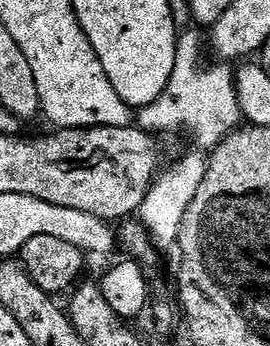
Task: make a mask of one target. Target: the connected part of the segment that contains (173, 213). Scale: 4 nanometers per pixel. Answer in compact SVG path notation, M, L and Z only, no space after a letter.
M190 28L178 37L175 47L175 63L173 76L169 76L169 84L153 104L142 107L137 114L137 122L148 132L159 130L188 130L195 134L195 146L203 154L191 150L172 170L164 169L156 177L149 188L141 208L137 211L138 221L143 223L151 233L151 240L160 251L167 250L179 241L181 224L185 220L185 212L189 204L193 204L193 196L197 196L197 188L207 171L207 159L211 151L233 130L238 130L244 121L239 101L235 95L235 76L230 65L207 66L201 64L205 38L198 29Z

